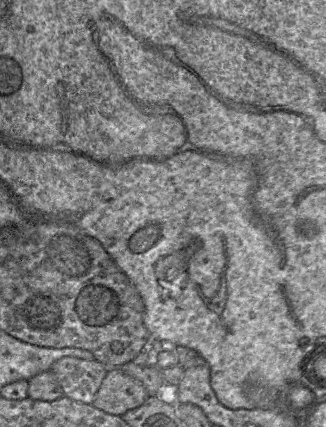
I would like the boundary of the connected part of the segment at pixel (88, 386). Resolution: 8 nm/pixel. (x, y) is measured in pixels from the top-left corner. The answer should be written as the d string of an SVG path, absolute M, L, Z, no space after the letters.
M66 356L56 361L51 369L57 376L64 396L78 402L92 404L108 372L97 360Z

